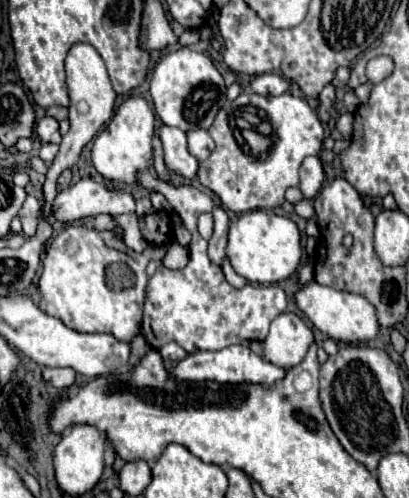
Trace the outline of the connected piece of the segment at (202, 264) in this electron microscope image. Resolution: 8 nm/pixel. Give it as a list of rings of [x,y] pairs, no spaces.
[[[148,171],[140,173],[140,185],[146,187],[148,191],[158,191],[162,193],[172,209],[182,217],[184,226],[192,233],[192,239],[188,250],[190,252],[190,263],[180,269],[180,271],[172,271],[164,265],[160,265],[156,269],[156,273],[148,279],[148,285],[146,285],[146,291],[144,291],[144,317],[142,317],[142,335],[146,339],[146,343],[152,347],[152,349],[160,349],[164,347],[166,343],[170,341],[176,341],[178,345],[182,345],[186,349],[186,353],[194,353],[194,351],[220,351],[228,345],[234,345],[234,343],[242,343],[242,341],[262,341],[264,335],[268,335],[268,327],[272,323],[272,319],[280,313],[284,313],[286,309],[286,295],[284,291],[278,287],[278,285],[246,285],[242,289],[234,289],[222,269],[218,265],[214,265],[206,253],[208,249],[208,241],[204,237],[200,237],[198,233],[198,217],[202,213],[212,213],[214,209],[214,199],[208,195],[208,193],[202,193],[200,189],[192,187],[192,185],[182,185],[182,187],[174,187],[166,181],[160,181],[160,179],[154,179]]]

